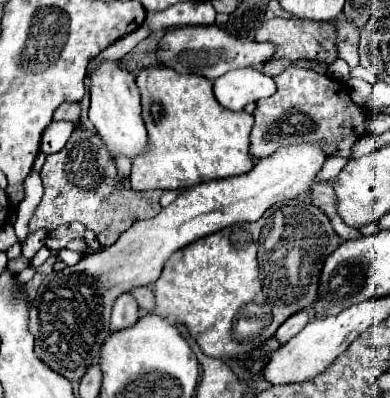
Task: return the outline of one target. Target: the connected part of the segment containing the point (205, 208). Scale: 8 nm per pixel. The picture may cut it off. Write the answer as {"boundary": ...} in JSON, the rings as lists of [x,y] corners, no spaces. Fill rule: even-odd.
{"boundary":[[[323,141],[283,145],[267,159],[259,159],[245,175],[185,189],[159,215],[133,223],[111,247],[87,253],[77,265],[47,275],[31,303],[31,331],[35,333],[35,351],[39,357],[69,381],[81,379],[97,361],[109,337],[111,305],[121,293],[139,285],[153,285],[167,259],[197,239],[231,225],[255,223],[271,205],[305,195],[315,183],[325,159]]]}

